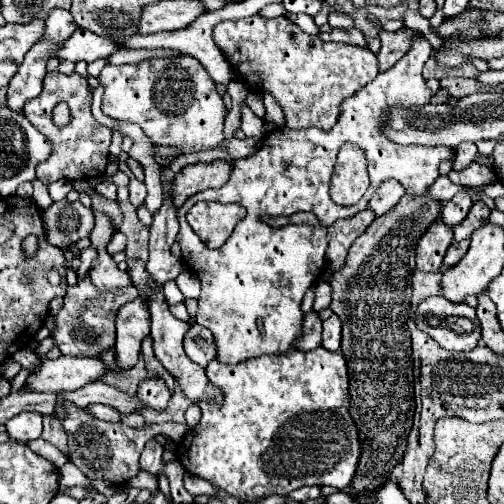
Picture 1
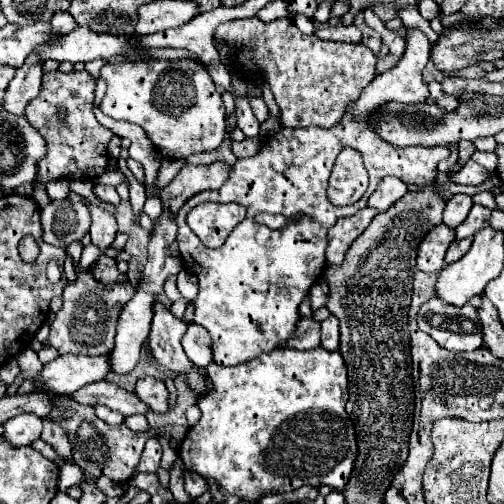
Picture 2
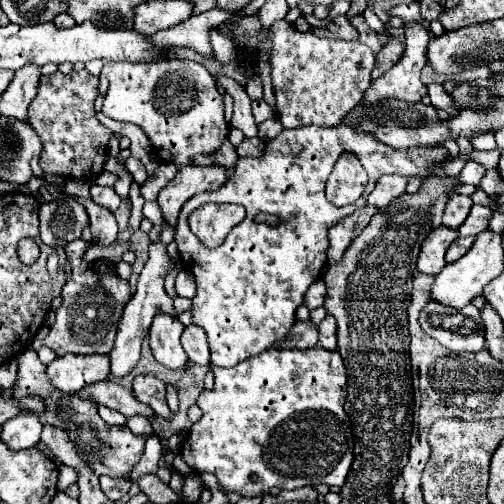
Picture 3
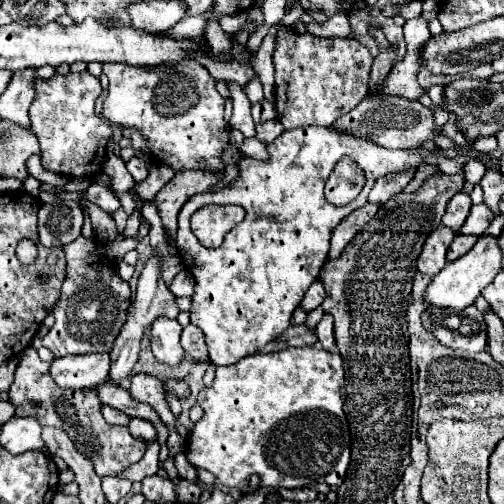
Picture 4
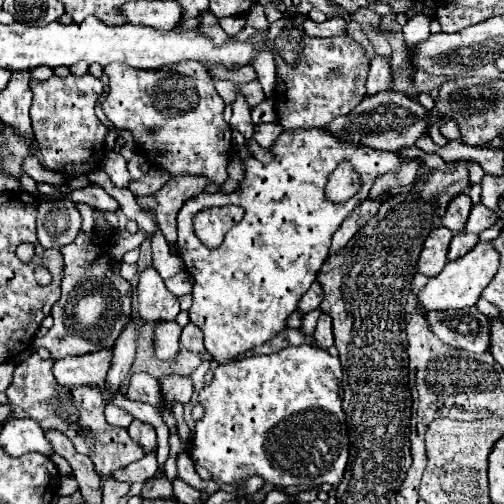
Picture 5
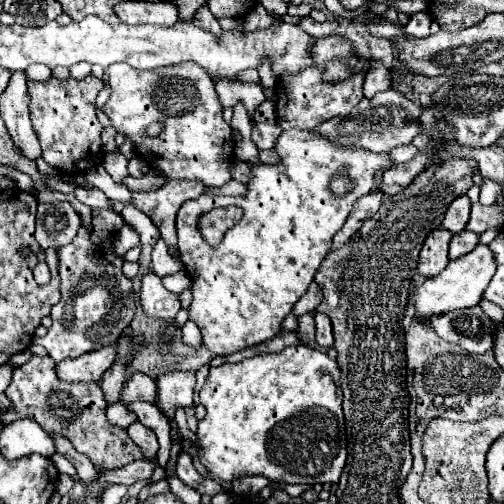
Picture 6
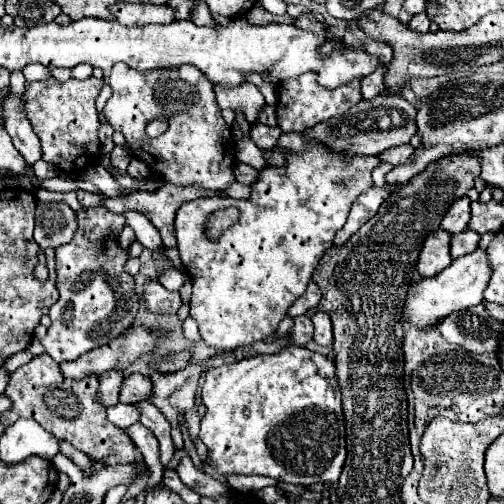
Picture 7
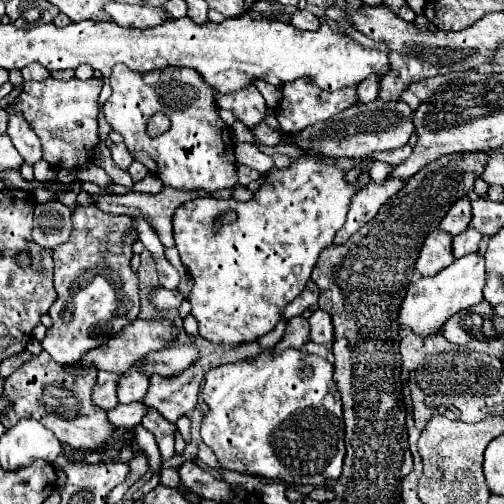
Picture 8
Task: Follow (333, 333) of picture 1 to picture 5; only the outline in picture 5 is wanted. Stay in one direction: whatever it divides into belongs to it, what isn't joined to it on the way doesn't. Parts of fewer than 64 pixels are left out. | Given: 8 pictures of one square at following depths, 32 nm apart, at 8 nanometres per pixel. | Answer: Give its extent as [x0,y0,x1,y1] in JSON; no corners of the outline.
[314,314,334,350]

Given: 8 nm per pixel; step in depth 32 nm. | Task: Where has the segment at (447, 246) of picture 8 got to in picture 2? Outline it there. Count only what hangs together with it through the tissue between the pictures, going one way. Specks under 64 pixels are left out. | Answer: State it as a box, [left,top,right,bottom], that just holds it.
[418,224,454,272]

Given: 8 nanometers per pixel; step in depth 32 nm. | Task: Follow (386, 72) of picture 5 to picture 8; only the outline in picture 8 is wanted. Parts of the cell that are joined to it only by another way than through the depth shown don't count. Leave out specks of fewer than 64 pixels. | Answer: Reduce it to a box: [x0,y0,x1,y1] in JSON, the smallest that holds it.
[358,76,380,102]

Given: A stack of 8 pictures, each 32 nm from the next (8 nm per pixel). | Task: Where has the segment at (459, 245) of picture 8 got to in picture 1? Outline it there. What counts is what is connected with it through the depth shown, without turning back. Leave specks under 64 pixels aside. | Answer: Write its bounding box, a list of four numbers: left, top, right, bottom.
[442,240,470,270]

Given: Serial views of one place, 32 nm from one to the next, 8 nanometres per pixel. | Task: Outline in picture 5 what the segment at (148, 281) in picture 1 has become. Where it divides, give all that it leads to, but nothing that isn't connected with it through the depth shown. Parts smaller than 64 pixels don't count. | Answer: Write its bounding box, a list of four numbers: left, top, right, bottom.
[154,320,182,362]

